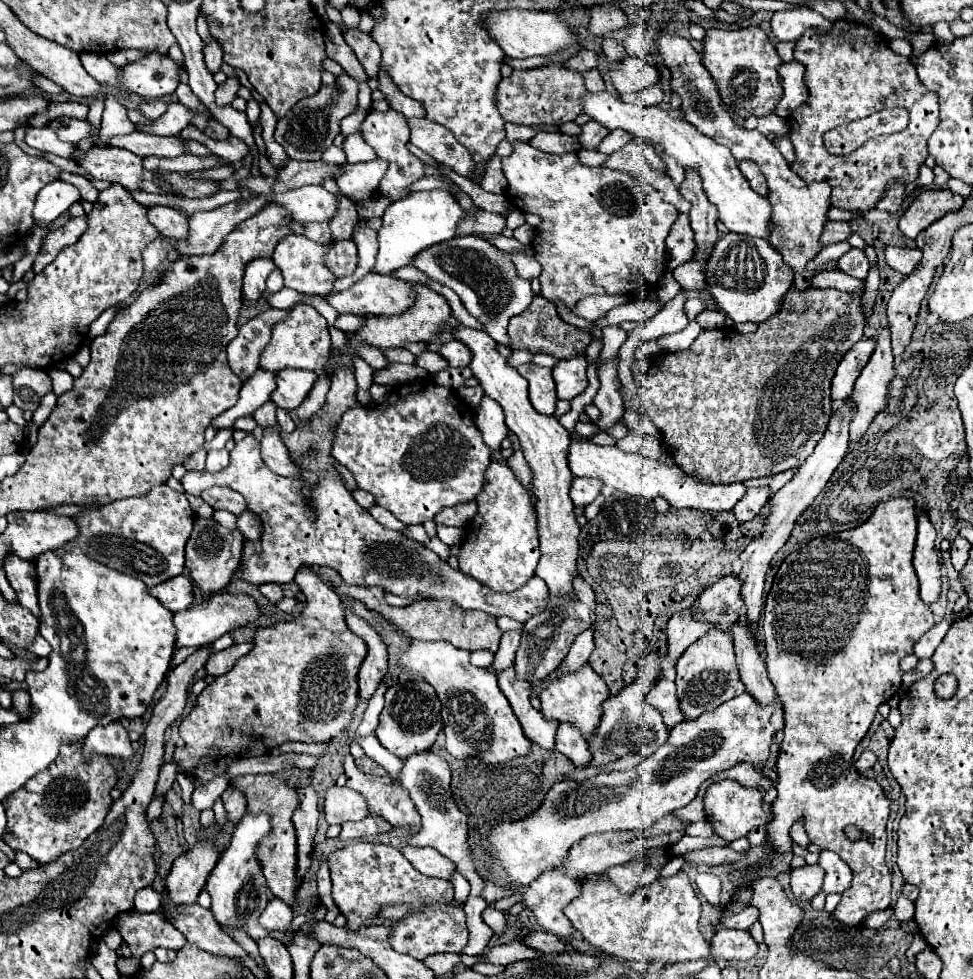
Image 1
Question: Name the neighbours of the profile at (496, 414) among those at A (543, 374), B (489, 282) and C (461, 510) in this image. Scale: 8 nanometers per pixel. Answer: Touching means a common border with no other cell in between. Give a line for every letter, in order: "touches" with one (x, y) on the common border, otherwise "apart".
A: apart
B: apart
C: apart

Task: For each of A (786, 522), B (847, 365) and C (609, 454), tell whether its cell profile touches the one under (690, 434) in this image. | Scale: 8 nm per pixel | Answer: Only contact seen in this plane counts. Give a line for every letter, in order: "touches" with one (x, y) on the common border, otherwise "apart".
A: touches (819, 441)
B: touches (836, 370)
C: touches (703, 479)

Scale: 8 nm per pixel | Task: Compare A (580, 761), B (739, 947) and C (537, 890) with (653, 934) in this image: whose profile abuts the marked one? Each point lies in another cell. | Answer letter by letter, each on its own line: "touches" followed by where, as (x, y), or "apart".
A: apart
B: touches (710, 952)
C: touches (569, 903)

